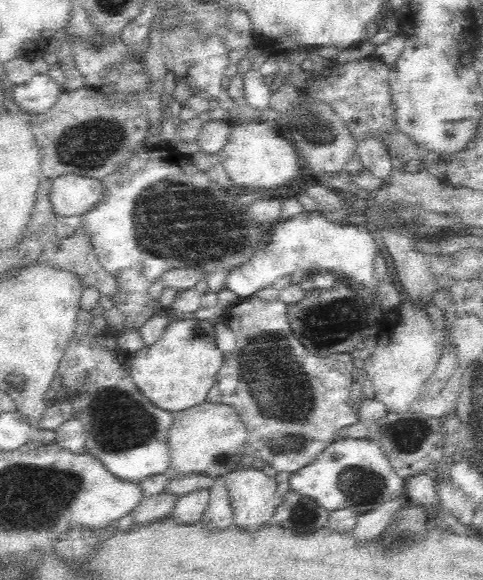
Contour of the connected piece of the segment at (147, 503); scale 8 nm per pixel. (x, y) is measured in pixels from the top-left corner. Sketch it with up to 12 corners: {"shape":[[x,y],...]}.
{"shape":[[167,491],[143,497],[130,512],[133,524],[169,516],[177,497]]}

